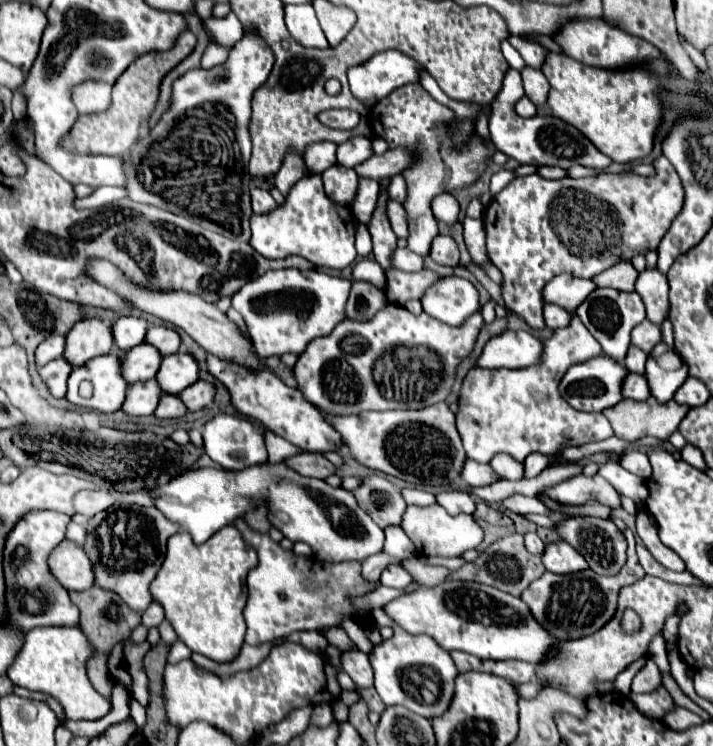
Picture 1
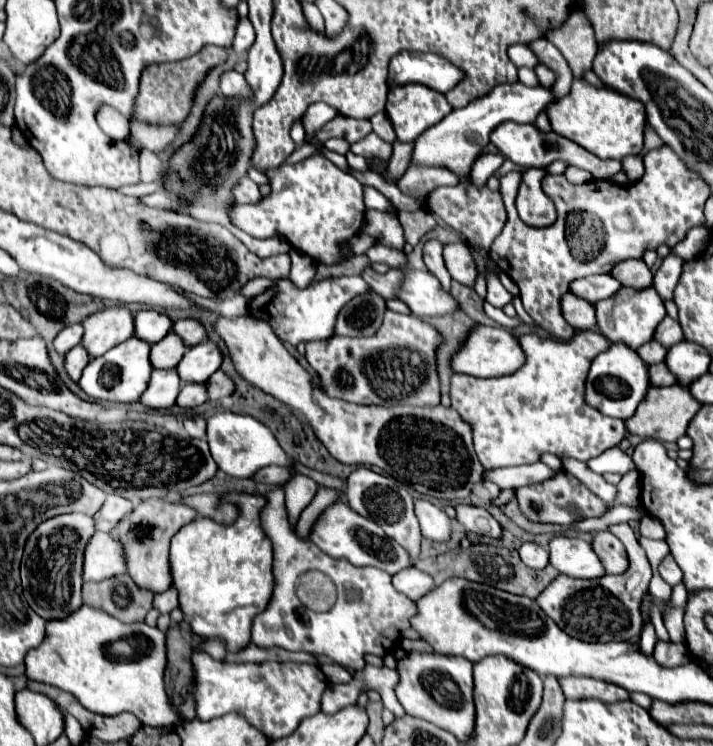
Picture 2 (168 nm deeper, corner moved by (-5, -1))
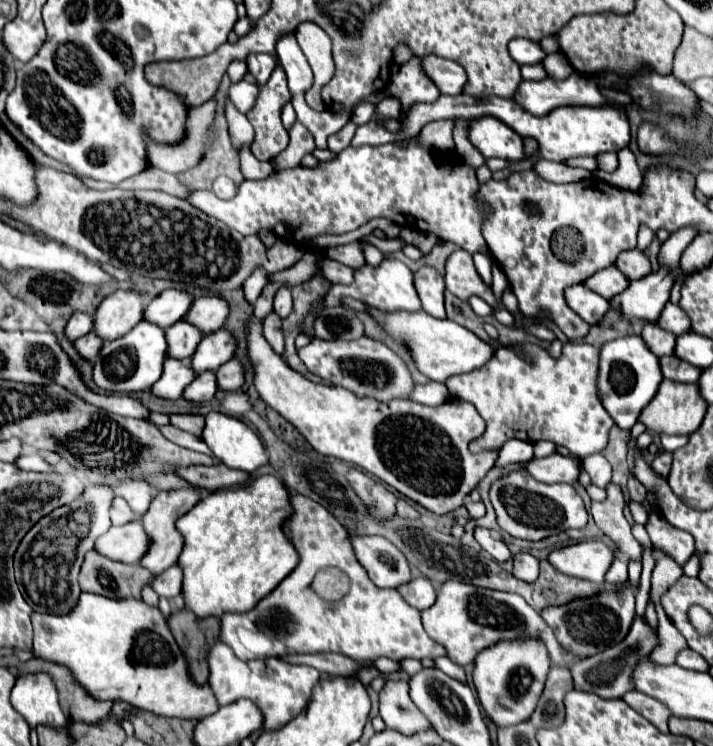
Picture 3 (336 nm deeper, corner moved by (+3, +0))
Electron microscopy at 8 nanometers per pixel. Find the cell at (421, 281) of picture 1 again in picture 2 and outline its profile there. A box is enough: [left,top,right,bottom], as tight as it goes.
[360,265,402,299]

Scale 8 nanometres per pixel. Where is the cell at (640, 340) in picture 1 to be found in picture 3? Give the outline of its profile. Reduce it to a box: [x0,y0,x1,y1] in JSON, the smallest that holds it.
[658,304,690,336]

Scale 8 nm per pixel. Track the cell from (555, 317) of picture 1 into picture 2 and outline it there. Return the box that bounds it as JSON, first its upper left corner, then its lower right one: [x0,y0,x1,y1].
[562,293,596,329]

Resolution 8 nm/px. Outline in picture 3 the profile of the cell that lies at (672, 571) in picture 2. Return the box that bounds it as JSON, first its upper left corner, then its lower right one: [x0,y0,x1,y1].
[646,512,694,566]

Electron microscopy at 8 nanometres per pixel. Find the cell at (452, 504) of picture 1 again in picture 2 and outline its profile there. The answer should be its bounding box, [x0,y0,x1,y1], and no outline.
[456,505,502,539]

